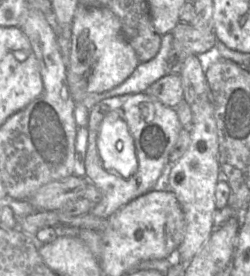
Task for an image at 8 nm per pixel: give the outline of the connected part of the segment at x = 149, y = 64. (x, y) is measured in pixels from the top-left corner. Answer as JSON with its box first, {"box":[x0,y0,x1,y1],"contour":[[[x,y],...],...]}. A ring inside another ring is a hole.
{"box":[80,32,173,110],"contour":[[[169,32],[160,36],[160,49],[152,59],[146,62],[139,62],[131,75],[121,84],[101,93],[91,93],[80,104],[90,110],[96,103],[103,99],[118,95],[145,92],[152,83],[164,77],[167,74],[166,62],[171,49],[173,35]]]}

